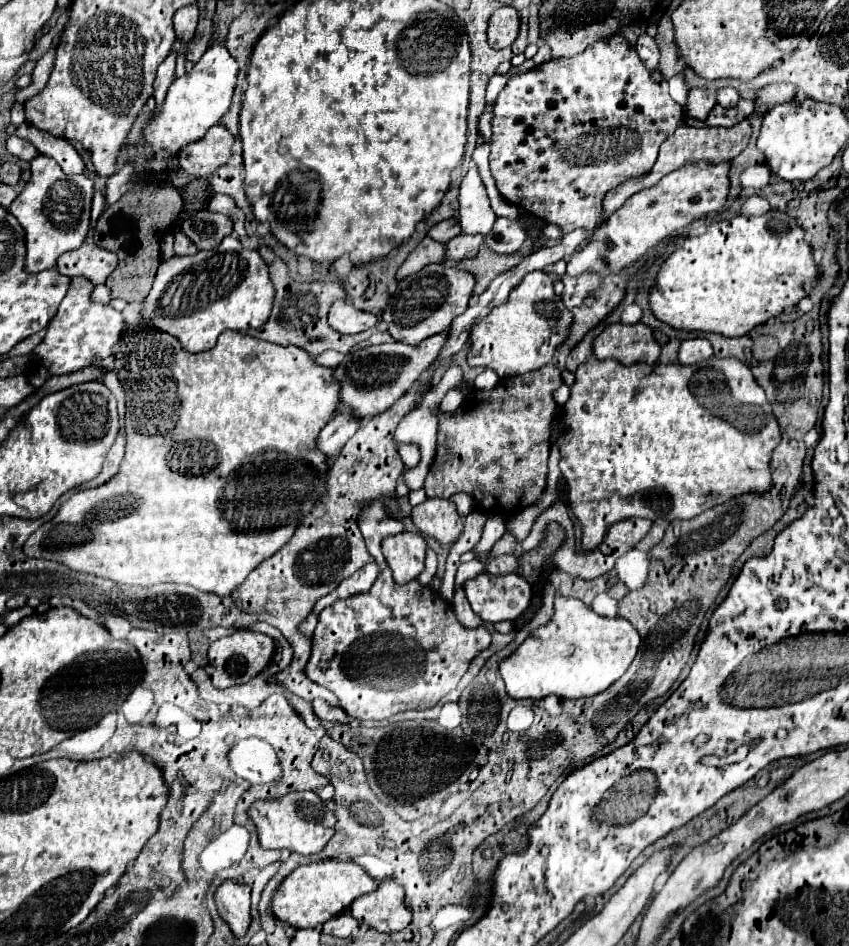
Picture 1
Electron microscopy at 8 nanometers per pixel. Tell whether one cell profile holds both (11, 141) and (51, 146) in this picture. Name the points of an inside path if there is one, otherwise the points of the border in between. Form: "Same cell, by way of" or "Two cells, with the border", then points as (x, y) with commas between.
Two cells, with the border (16, 135), (21, 136), (22, 138), (26, 137), (38, 149), (39, 153)

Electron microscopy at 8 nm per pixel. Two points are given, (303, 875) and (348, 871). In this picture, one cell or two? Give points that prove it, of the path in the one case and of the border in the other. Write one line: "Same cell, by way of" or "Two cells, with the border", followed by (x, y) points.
Same cell, by way of (315, 872)

